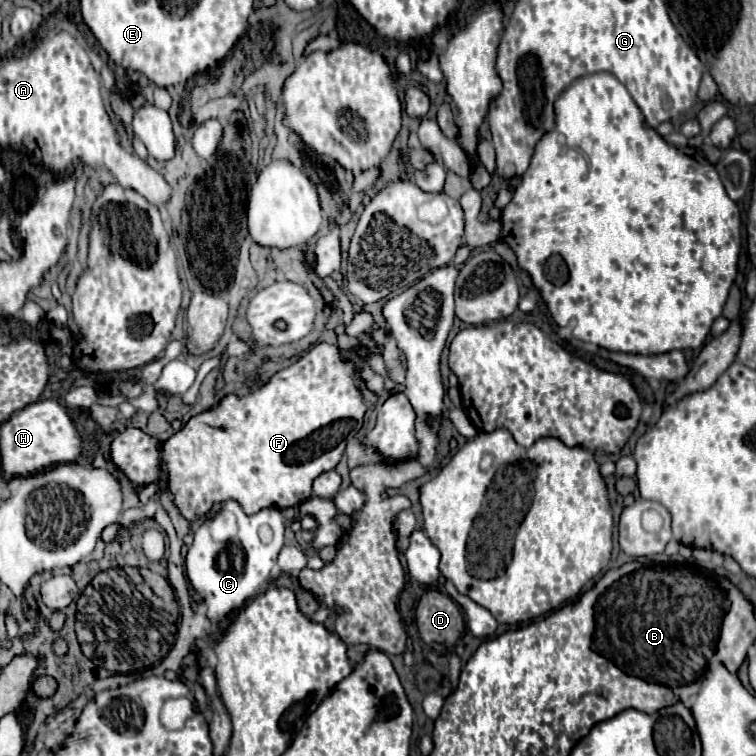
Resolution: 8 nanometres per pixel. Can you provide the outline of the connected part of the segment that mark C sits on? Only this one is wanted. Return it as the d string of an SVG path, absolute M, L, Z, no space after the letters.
M225 501L219 513L195 531L195 541L185 557L185 573L193 589L203 597L211 621L223 621L233 609L265 589L283 547L283 533L285 517L279 509L263 509L255 515L245 515L237 501Z

